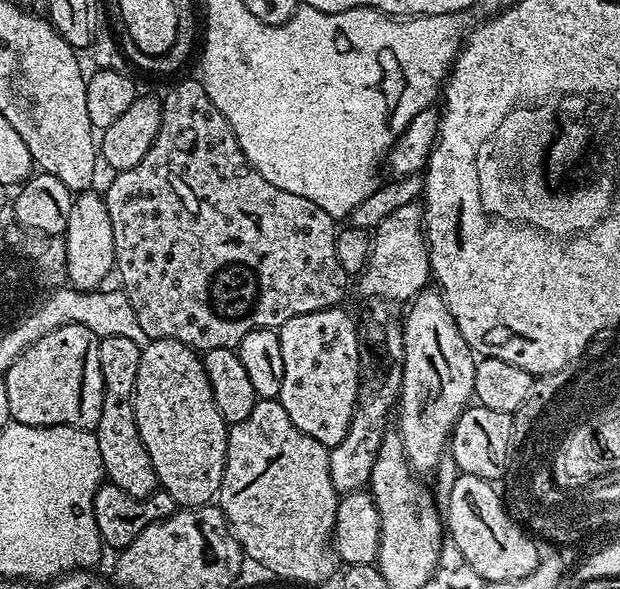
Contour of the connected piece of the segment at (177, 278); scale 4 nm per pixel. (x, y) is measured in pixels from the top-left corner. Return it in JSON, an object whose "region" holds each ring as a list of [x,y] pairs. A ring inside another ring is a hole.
{"region":[[[203,80],[184,81],[177,89],[168,93],[168,98],[163,98],[162,108],[164,119],[160,125],[160,131],[150,151],[138,163],[129,169],[121,169],[115,174],[116,177],[108,185],[108,193],[103,194],[105,202],[109,207],[110,219],[113,221],[114,247],[116,248],[115,272],[124,284],[122,289],[132,300],[136,313],[144,325],[145,335],[148,339],[165,337],[181,341],[191,345],[197,351],[211,351],[214,349],[231,350],[239,346],[240,340],[250,331],[255,329],[279,330],[281,325],[298,315],[313,313],[319,309],[331,309],[339,306],[348,289],[349,270],[341,265],[336,254],[336,238],[338,236],[338,225],[331,215],[318,203],[306,199],[302,195],[294,195],[290,191],[282,191],[274,187],[260,174],[248,161],[239,139],[236,137],[232,125],[218,111],[216,104],[210,99],[210,95],[204,89]]]}

